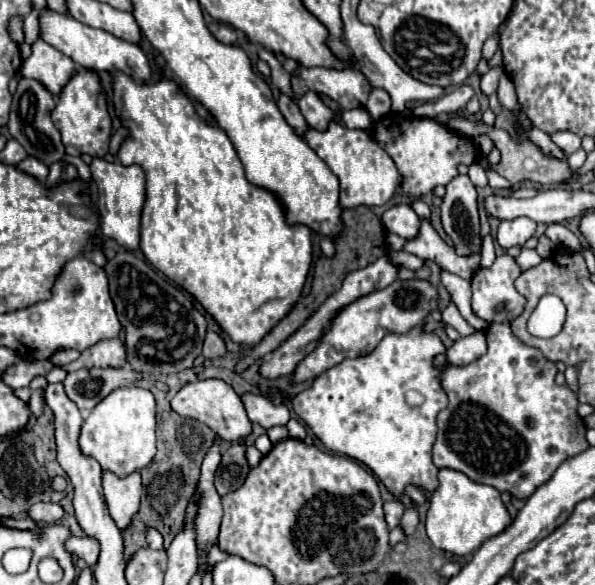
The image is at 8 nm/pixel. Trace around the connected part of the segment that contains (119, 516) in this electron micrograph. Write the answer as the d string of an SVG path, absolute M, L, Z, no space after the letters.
M102 471L102 487L114 523L118 525L118 529L126 529L140 507L140 473L134 471L126 477L118 477L112 471Z

